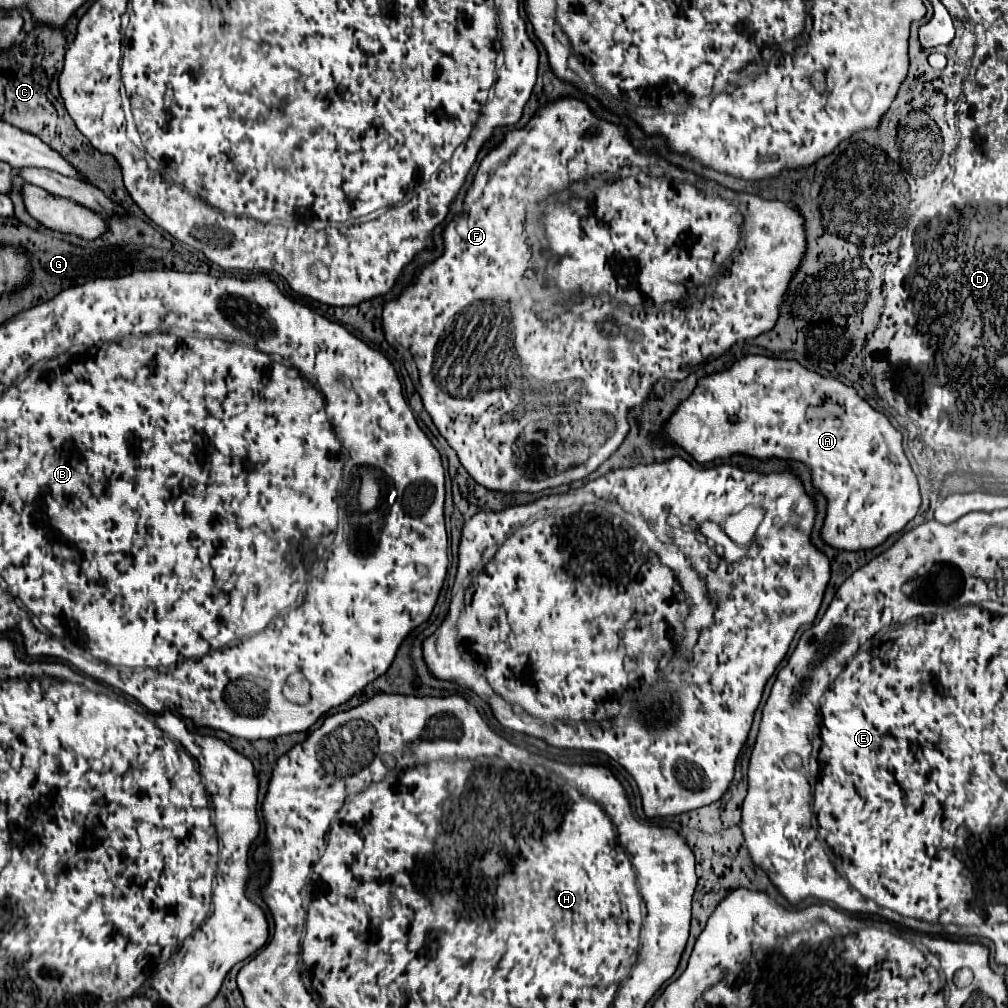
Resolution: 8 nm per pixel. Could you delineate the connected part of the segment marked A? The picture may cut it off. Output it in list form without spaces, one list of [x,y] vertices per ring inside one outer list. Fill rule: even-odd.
[[[746,356],[730,370],[702,378],[694,394],[672,414],[664,436],[674,440],[700,464],[706,464],[714,458],[728,458],[734,452],[742,452],[760,460],[782,458],[810,464],[814,486],[830,500],[822,538],[834,548],[874,548],[888,536],[902,532],[902,528],[916,516],[920,508],[918,482],[908,458],[904,456],[902,434],[882,412],[876,412],[864,398],[860,398],[854,388],[834,378],[822,378],[798,362],[774,360],[768,356]],[[832,404],[836,404],[840,410],[834,410]]]

